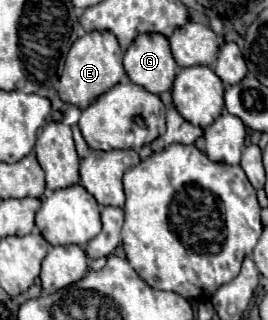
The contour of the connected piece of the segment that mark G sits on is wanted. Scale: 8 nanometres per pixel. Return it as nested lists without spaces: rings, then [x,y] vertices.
[[[158,32],[136,36],[124,54],[124,70],[134,84],[152,94],[170,90],[176,76],[176,62],[170,54],[168,40]]]

